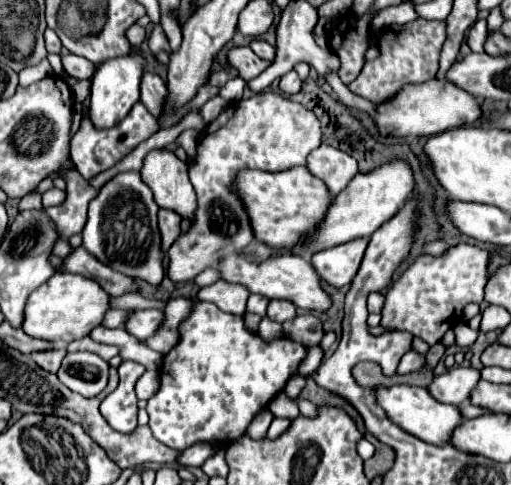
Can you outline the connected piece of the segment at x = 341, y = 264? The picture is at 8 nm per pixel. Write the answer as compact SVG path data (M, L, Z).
M361 237L345 245L325 249L321 253L315 253L311 257L311 263L317 269L319 277L325 279L329 285L333 287L349 285L361 265L367 243L369 243L369 237Z

